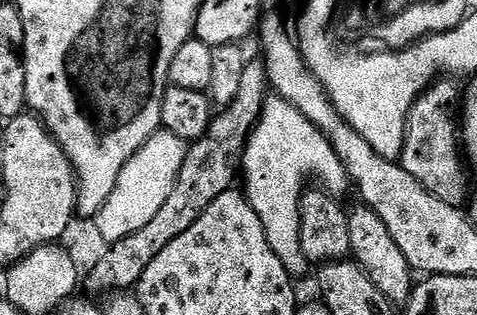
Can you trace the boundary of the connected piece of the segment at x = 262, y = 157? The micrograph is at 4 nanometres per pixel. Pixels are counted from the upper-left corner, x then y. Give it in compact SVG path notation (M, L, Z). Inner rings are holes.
M287 106L282 110L283 136L279 132L262 132L259 126L251 131L241 157L241 184L243 180L247 200L257 218L261 218L261 226L265 226L273 254L281 258L281 266L285 266L292 278L299 278L309 271L299 237L299 199L305 191L303 180L312 176L332 194L340 194L349 188L349 181L345 166L337 158L331 143L294 108Z

